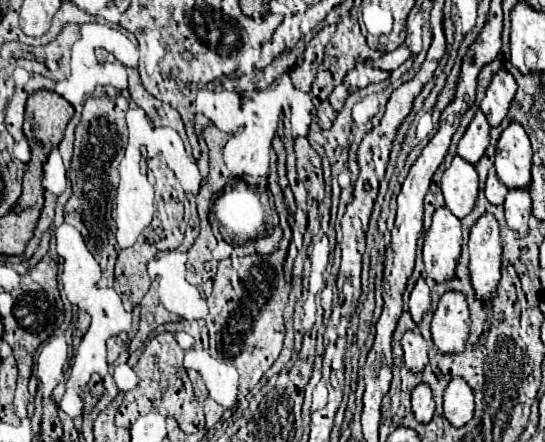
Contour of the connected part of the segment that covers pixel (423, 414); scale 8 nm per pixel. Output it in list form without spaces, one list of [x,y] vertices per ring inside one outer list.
[[[425,383],[417,385],[415,391],[411,393],[411,403],[413,403],[415,419],[419,423],[429,423],[431,417],[433,417],[433,413],[435,413],[435,401],[433,401],[429,385],[425,385]]]

